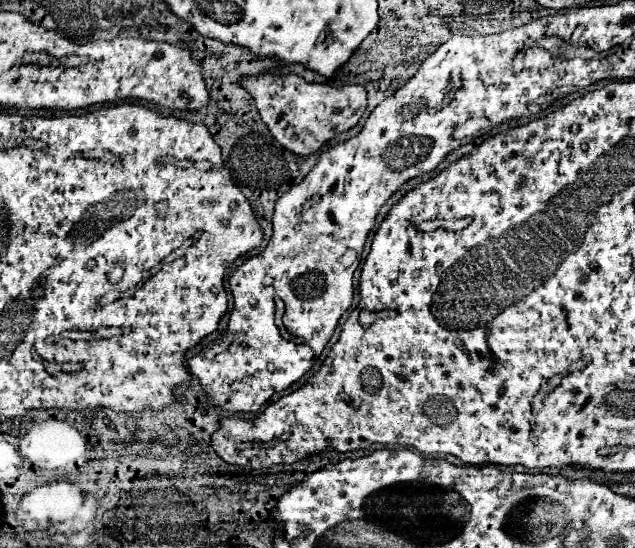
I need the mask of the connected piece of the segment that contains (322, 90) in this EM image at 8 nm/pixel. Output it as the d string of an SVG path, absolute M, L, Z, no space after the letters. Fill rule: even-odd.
M290 73L286 77L256 75L242 79L242 85L252 93L262 121L272 137L294 155L312 155L336 135L352 129L366 111L368 93L364 85L330 87L326 83L308 83Z

